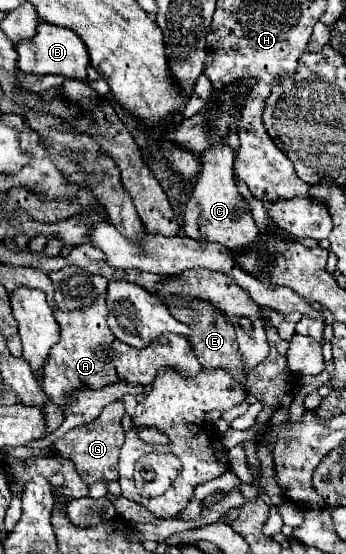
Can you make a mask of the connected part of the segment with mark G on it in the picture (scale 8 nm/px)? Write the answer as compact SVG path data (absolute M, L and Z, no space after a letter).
M117 400L109 406L103 408L103 412L99 414L97 420L93 420L91 424L79 426L69 430L63 438L59 438L53 448L59 452L61 458L73 460L77 472L83 476L83 480L87 484L93 484L97 480L115 480L119 478L117 474L117 460L119 460L119 448L123 446L125 440L125 430L121 426L121 416L125 413L125 407L122 400Z

